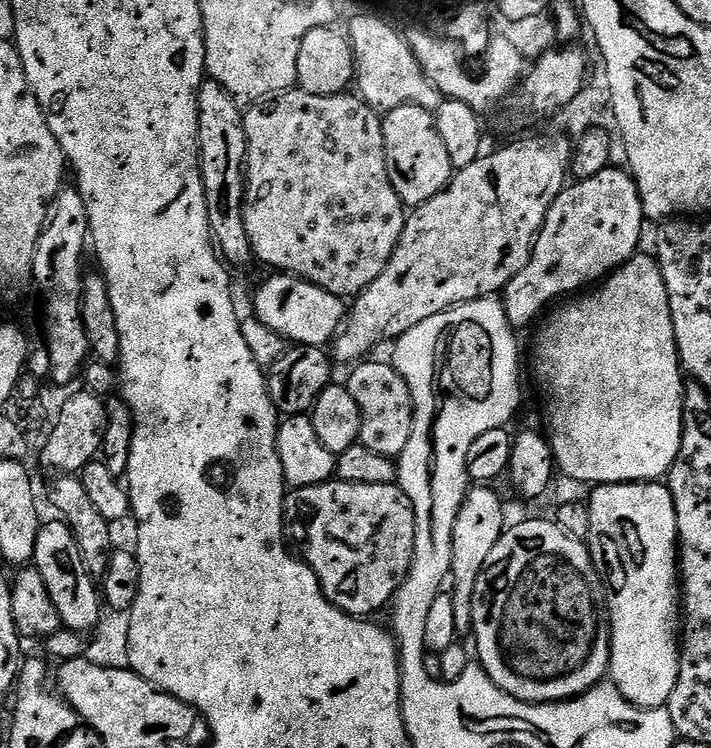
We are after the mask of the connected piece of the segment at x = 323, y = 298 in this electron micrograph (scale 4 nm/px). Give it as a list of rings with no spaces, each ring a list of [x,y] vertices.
[[[272,274],[256,292],[255,319],[293,345],[324,348],[335,341],[346,319],[346,304],[339,296],[322,290],[309,280],[291,274]]]

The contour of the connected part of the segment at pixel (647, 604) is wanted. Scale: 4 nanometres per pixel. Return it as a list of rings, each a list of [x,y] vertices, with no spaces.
[[[660,482],[601,484],[591,489],[586,503],[590,514],[590,530],[586,540],[593,557],[602,561],[606,573],[608,622],[612,626],[612,657],[608,663],[611,683],[637,708],[663,708],[670,694],[674,694],[674,686],[678,682],[682,643],[678,635],[678,621],[682,616],[682,588],[678,583],[674,498]]]

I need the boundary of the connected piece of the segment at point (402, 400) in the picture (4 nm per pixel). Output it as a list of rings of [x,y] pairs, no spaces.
[[[365,359],[351,369],[346,379],[350,394],[354,394],[354,402],[358,402],[358,410],[362,414],[362,430],[360,443],[383,456],[398,458],[406,450],[410,442],[410,434],[414,430],[416,408],[412,404],[410,386],[402,374],[390,362],[384,364],[380,360]]]

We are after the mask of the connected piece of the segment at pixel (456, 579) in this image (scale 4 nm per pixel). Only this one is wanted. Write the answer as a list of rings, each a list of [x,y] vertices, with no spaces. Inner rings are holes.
[[[472,486],[464,495],[464,501],[458,512],[458,522],[454,524],[454,550],[452,551],[452,574],[450,577],[450,595],[454,602],[454,622],[457,633],[473,631],[472,603],[478,586],[480,571],[490,558],[490,550],[498,546],[498,538],[506,530],[504,524],[504,504],[492,486]]]

